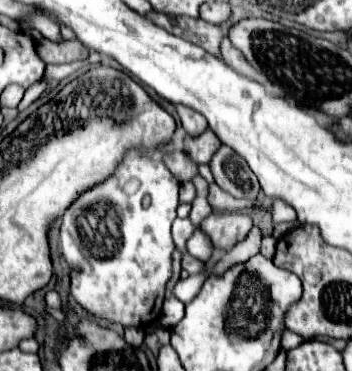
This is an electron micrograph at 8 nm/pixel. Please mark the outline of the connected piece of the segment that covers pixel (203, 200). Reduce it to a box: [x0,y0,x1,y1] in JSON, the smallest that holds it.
[189,176,213,230]

